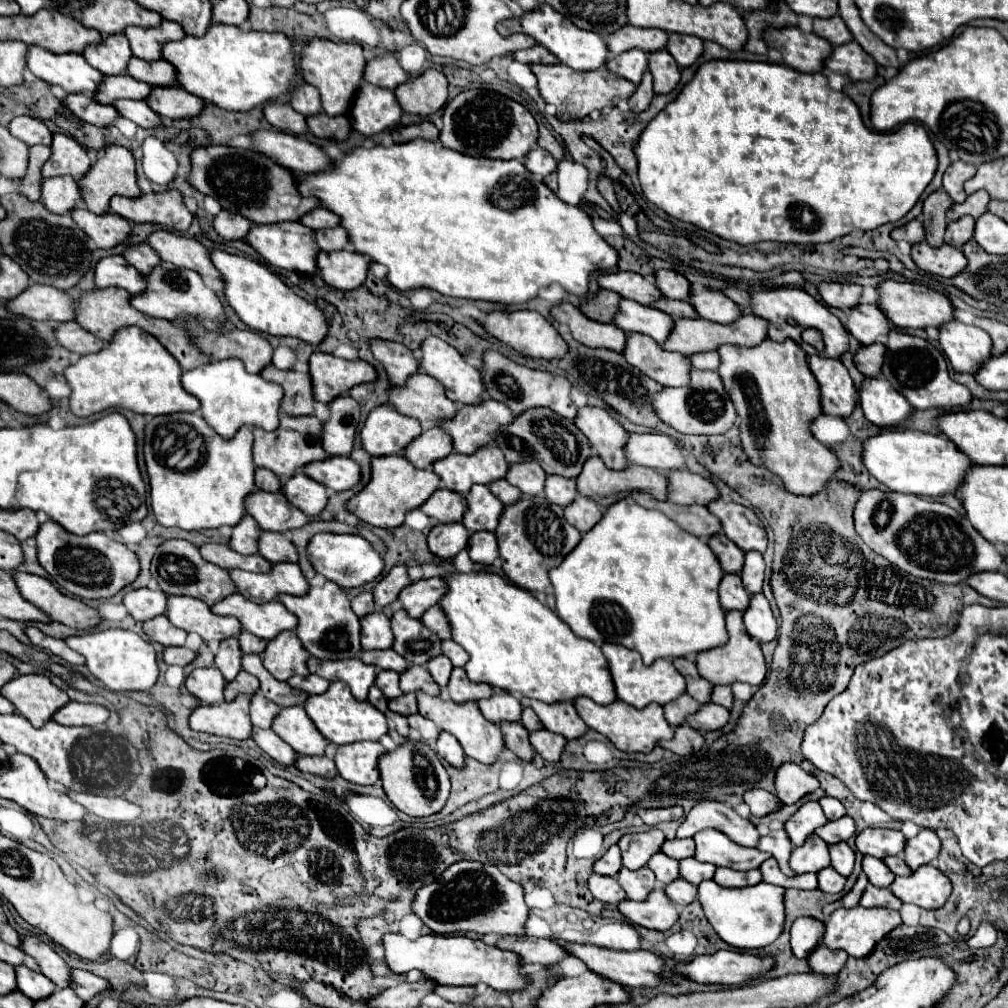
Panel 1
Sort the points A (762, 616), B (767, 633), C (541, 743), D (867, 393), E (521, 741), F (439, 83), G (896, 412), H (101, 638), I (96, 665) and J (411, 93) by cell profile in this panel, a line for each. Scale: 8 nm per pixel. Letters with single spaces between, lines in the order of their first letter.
A B
C
D G
E
F J
H I

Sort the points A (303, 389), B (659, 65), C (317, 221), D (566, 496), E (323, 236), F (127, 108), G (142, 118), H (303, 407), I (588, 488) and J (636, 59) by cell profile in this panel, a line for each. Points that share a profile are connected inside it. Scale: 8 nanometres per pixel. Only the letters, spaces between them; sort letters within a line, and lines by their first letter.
A H
B
C
D
E
F G
I
J

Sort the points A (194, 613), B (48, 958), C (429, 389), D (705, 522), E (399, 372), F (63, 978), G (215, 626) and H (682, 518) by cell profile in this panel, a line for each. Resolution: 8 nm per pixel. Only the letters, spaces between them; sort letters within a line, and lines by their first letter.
A G
B F
C
D H
E

